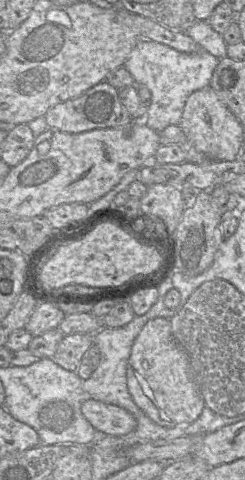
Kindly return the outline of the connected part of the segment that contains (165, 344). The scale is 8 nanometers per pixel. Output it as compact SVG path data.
M170 319L149 320L136 337L127 365L127 388L138 408L161 427L192 423L200 416L205 402L188 355L173 337Z

